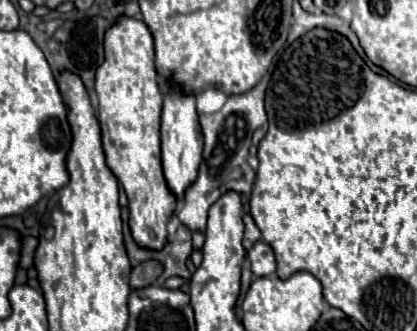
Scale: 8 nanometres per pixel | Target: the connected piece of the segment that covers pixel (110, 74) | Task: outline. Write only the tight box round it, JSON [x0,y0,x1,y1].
[95,16,177,250]

